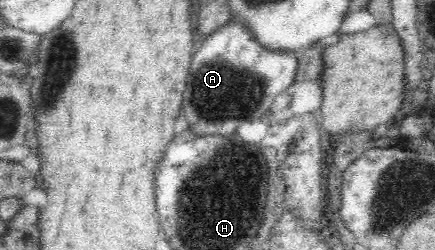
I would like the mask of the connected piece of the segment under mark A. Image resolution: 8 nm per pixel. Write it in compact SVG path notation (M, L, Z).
M231 20L231 22L228 22L228 26L216 30L208 39L204 39L200 49L194 51L192 55L191 66L182 96L182 104L180 106L180 113L182 113L184 120L188 123L187 130L191 130L192 134L196 136L212 136L212 134L214 136L230 136L238 130L238 126L241 126L244 121L265 120L267 117L266 113L272 107L272 102L276 101L276 97L280 96L282 92L287 91L288 88L294 84L297 68L298 55L296 53L276 53L260 47L260 45L252 39L250 32L244 30L244 27L239 22L233 22L233 20Z

